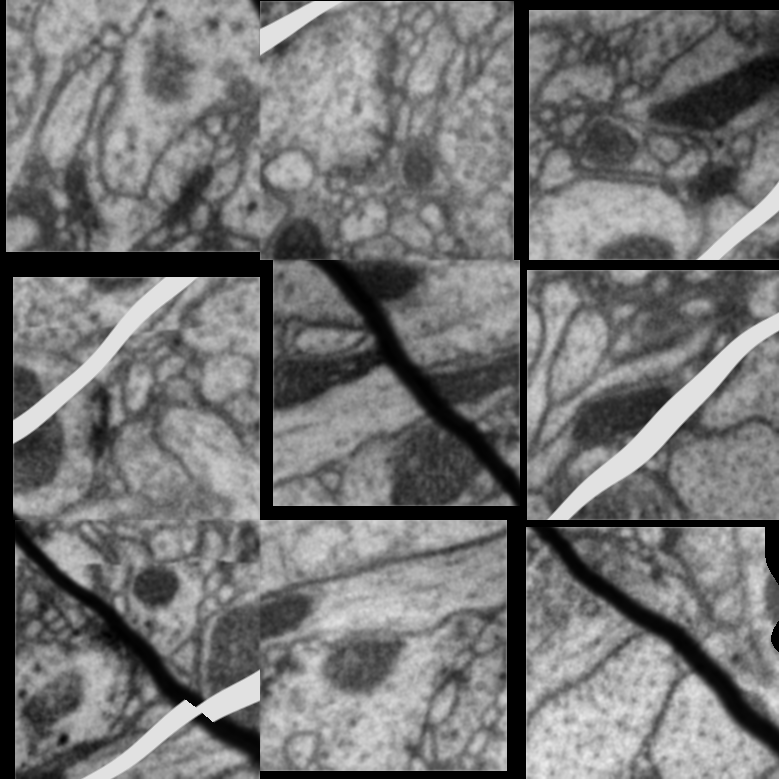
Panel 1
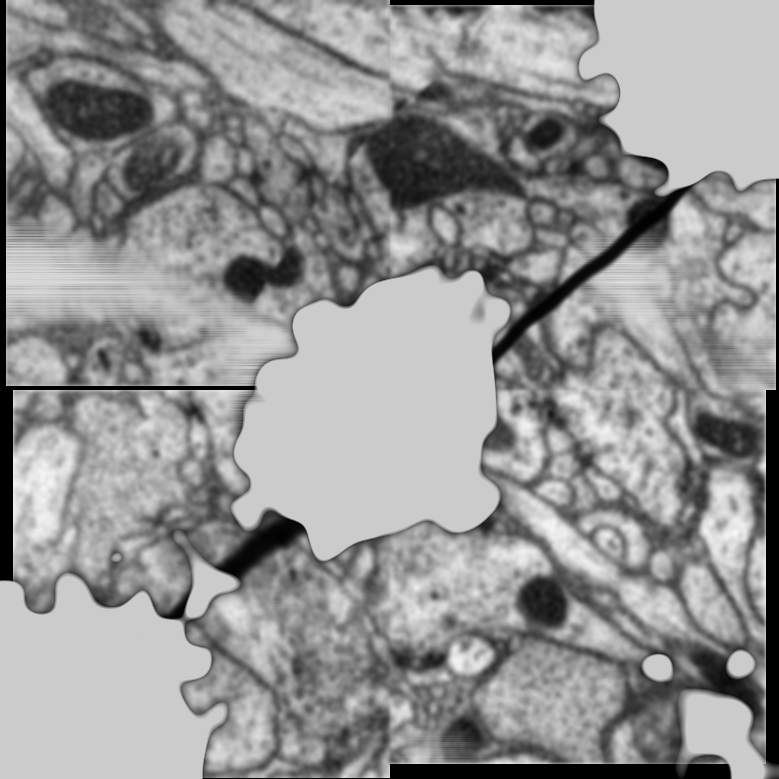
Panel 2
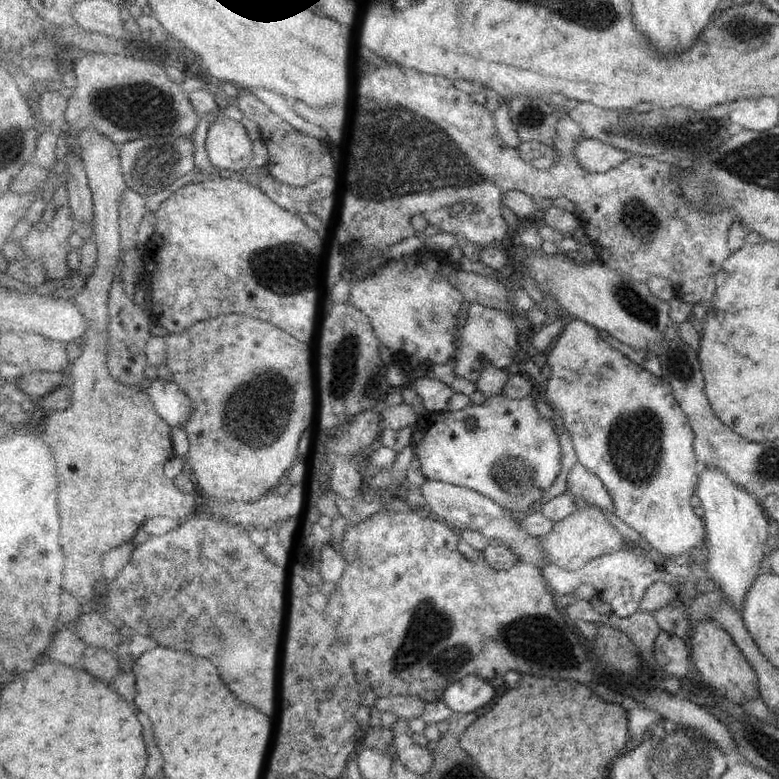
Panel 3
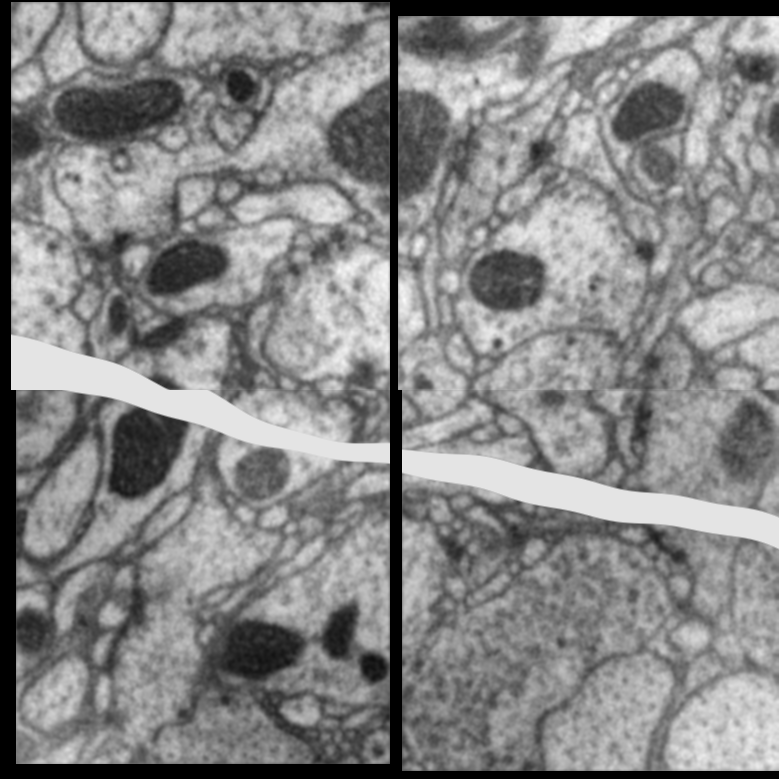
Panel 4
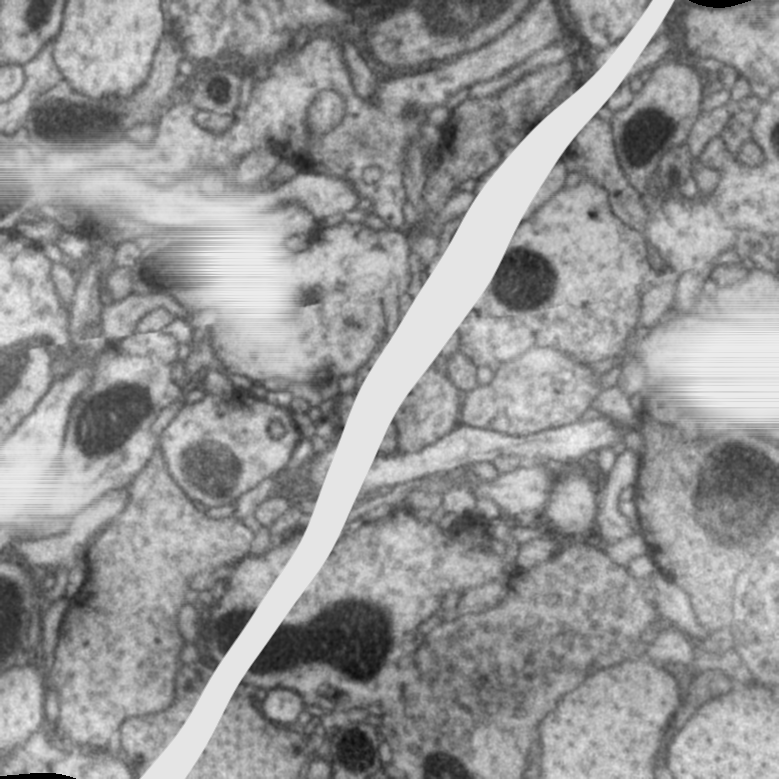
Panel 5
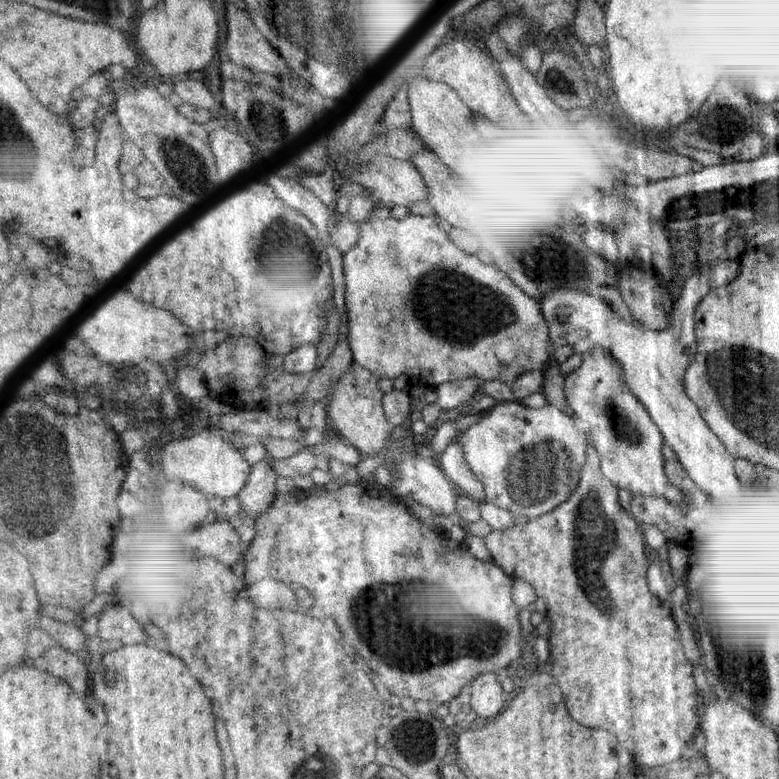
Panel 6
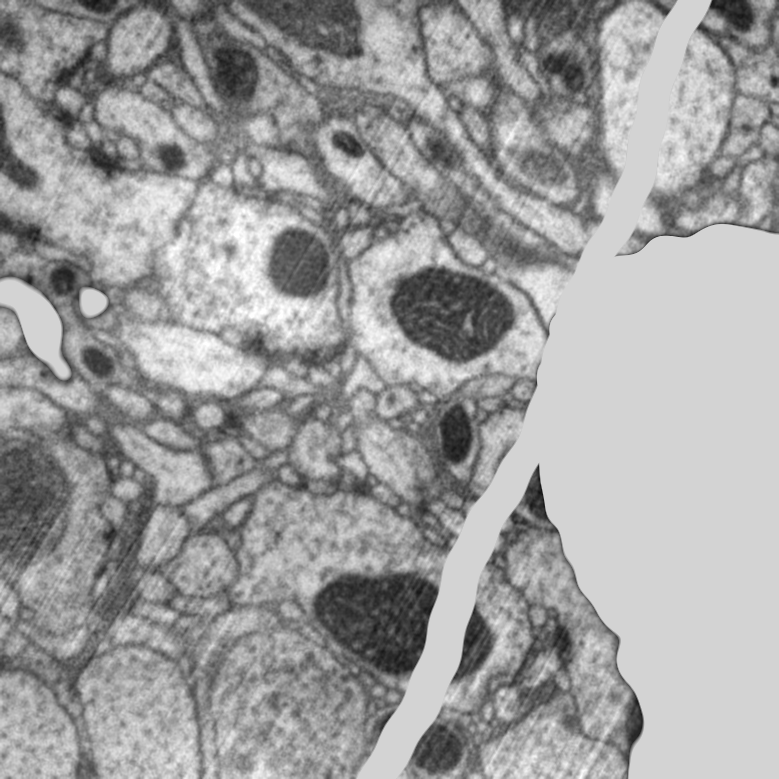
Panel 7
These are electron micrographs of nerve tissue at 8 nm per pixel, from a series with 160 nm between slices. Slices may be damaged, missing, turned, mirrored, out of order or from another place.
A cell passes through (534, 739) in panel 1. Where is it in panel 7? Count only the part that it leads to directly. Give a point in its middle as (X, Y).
(142, 717)

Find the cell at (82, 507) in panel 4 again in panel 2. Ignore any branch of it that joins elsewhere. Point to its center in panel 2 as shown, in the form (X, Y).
(726, 525)

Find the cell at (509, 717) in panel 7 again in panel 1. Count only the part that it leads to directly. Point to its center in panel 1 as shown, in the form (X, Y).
(290, 171)

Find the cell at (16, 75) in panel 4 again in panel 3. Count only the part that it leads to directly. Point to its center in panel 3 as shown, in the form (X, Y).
(756, 114)

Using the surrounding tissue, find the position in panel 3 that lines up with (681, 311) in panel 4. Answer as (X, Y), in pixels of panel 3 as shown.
(126, 318)

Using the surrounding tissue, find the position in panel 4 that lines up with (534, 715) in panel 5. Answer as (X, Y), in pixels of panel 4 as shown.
(551, 709)

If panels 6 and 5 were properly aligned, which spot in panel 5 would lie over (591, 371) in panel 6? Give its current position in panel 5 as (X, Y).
(148, 367)

